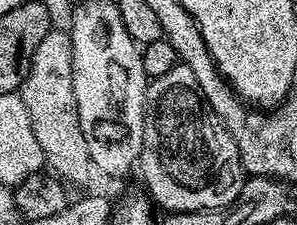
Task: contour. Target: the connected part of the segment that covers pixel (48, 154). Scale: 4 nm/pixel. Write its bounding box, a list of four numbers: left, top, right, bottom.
[21,28,92,183]

